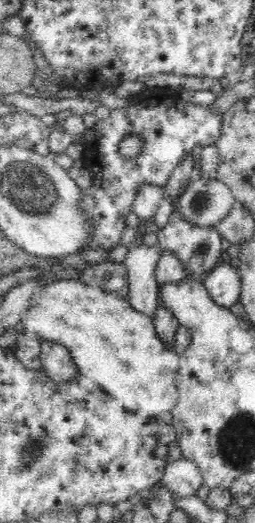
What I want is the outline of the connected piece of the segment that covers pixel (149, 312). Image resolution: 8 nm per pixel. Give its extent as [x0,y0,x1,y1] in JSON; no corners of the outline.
[124,240,161,318]

